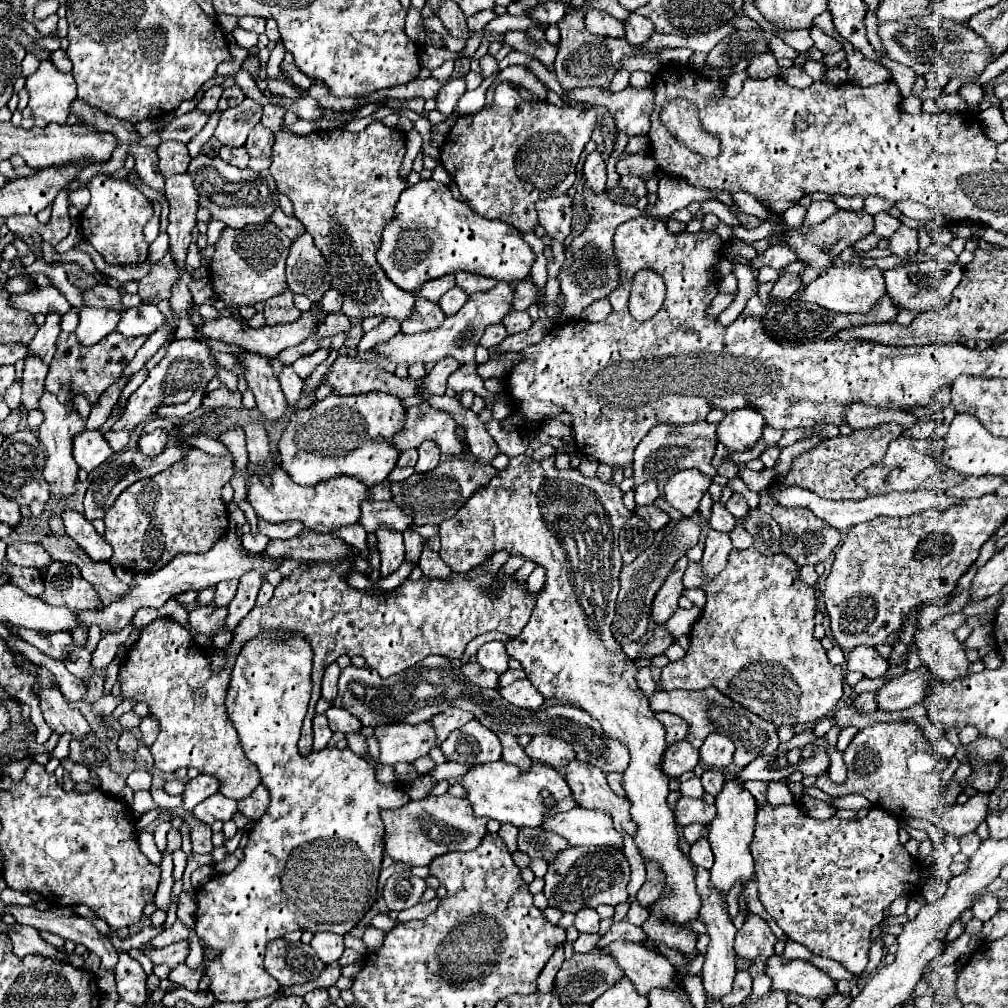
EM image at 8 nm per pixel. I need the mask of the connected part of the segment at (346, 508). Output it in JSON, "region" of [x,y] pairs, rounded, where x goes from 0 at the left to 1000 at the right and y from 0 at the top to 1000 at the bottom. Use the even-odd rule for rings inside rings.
{"region":[[[278,460],[270,464],[268,476],[270,482],[262,482],[260,474],[264,470],[250,470],[246,474],[246,498],[254,506],[256,514],[262,514],[264,518],[284,518],[284,516],[298,516],[302,522],[313,526],[313,528],[327,528],[333,522],[345,522],[353,520],[357,514],[357,498],[363,496],[365,484],[357,480],[351,472],[333,472],[333,476],[319,476],[312,482],[298,482],[294,480]]]}

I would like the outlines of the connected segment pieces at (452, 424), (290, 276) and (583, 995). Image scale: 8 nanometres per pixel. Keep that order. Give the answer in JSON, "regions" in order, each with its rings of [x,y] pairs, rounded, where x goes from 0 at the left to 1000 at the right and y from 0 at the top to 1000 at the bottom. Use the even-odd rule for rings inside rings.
{"regions":[[[[415,401],[415,403],[407,403],[407,405],[403,407],[403,413],[405,413],[405,417],[403,417],[401,425],[389,435],[389,442],[393,442],[397,448],[401,448],[401,446],[405,446],[405,444],[415,444],[415,442],[417,442],[421,437],[425,437],[425,435],[431,437],[440,450],[454,452],[454,450],[458,450],[458,448],[462,446],[462,440],[452,433],[454,419],[452,419],[452,417],[448,415],[448,411],[444,411],[442,407],[433,407],[433,405],[429,405],[427,401]]],[[[302,230],[302,234],[296,234],[288,244],[284,258],[284,278],[286,286],[292,292],[302,292],[310,300],[317,298],[317,294],[327,286],[323,260],[306,230]]],[[[587,942],[585,946],[569,946],[565,952],[560,952],[558,960],[554,962],[548,986],[560,998],[563,998],[563,996],[587,996],[599,982],[603,982],[617,968],[619,968],[619,964],[597,942]]]]}

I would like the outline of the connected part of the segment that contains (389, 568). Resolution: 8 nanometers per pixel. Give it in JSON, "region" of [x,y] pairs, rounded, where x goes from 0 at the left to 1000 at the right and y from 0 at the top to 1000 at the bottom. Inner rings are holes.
{"region":[[[383,524],[373,526],[375,544],[377,544],[377,567],[387,569],[391,567],[401,556],[401,538],[399,528],[385,528]]]}

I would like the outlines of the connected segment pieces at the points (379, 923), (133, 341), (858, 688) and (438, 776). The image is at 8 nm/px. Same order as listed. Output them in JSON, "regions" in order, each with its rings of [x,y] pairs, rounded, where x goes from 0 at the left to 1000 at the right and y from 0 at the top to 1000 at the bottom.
{"regions":[[[[373,907],[371,911],[369,911],[369,915],[367,915],[371,921],[375,921],[375,923],[379,923],[379,925],[385,925],[385,923],[389,923],[391,919],[393,919],[393,913],[389,913],[389,911],[385,911],[383,907]]],[[[61,329],[57,336],[56,351],[49,362],[49,368],[45,376],[45,386],[50,387],[52,391],[56,391],[60,395],[60,399],[67,399],[71,393],[67,391],[67,383],[73,387],[73,393],[83,389],[85,395],[95,401],[99,391],[113,381],[119,371],[121,365],[133,355],[135,347],[143,341],[145,333],[135,333],[135,335],[123,335],[119,329],[111,329],[107,333],[103,333],[103,337],[99,337],[99,341],[93,343],[81,343],[75,335],[75,331]]],[[[857,673],[857,675],[853,675],[853,677],[851,677],[849,681],[845,681],[845,683],[847,683],[849,688],[855,688],[855,687],[871,685],[875,679],[879,679],[879,673],[869,673],[869,675],[861,675],[861,673]]],[[[440,756],[440,758],[433,758],[433,762],[429,762],[423,770],[431,772],[431,774],[452,774],[454,770],[458,770],[462,764],[466,762],[466,758],[450,758],[450,756]]]]}

